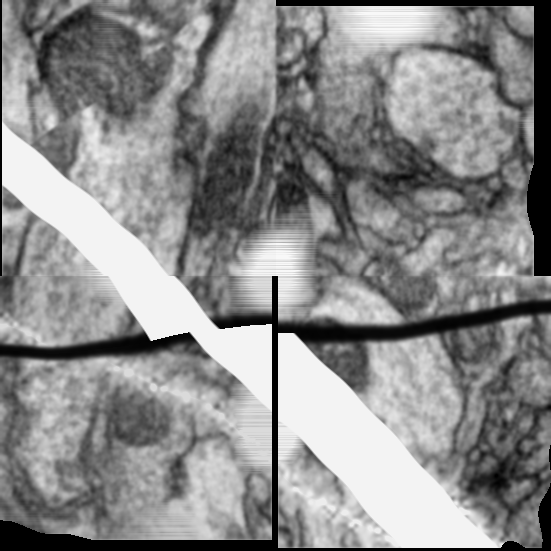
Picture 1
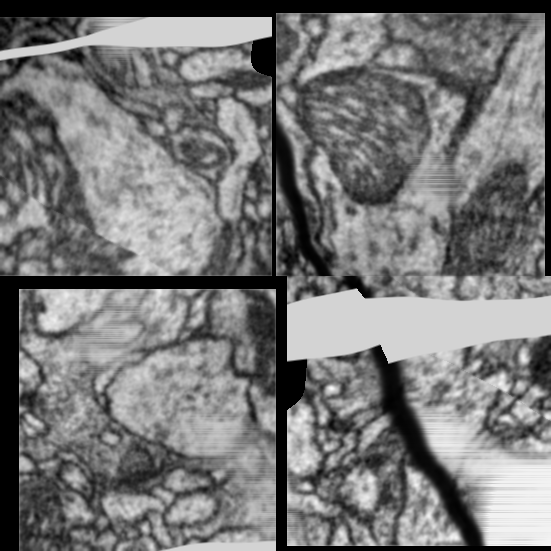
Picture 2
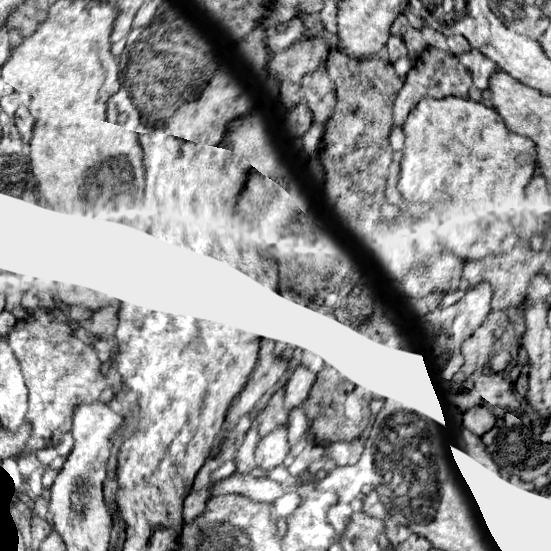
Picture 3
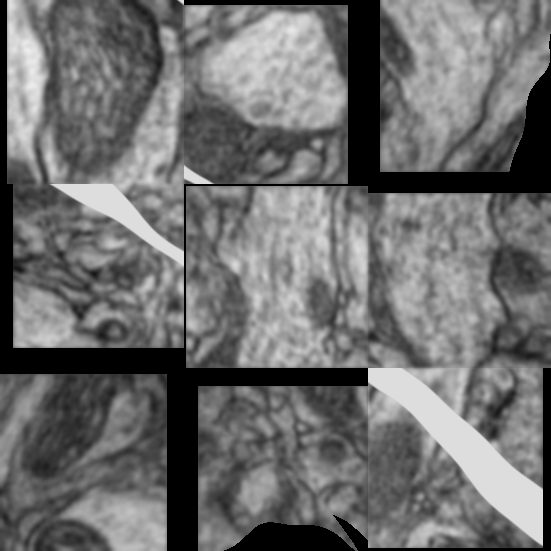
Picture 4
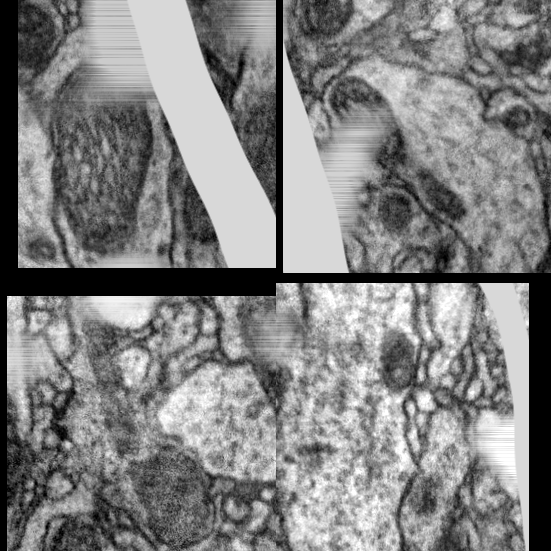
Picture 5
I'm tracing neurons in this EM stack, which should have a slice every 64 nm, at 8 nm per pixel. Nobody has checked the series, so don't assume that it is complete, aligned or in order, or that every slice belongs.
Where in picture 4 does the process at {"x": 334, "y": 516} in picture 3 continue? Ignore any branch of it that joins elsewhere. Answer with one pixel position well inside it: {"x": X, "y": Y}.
{"x": 243, "y": 392}

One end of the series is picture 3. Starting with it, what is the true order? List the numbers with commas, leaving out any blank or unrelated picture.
3, 1, 2, 4, 5

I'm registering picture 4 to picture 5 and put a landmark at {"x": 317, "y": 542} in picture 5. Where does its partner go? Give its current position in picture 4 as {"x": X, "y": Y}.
{"x": 416, "y": 314}

